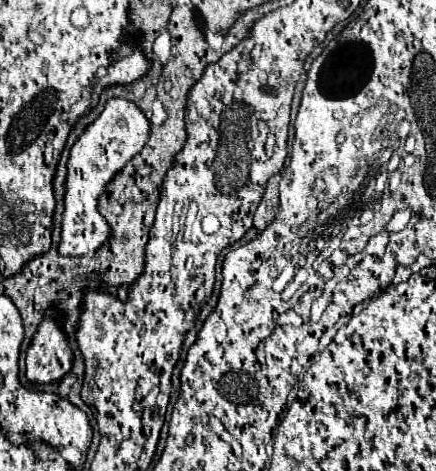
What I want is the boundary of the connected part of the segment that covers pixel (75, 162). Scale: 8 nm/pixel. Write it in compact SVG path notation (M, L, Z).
M112 98L104 106L102 114L92 122L78 142L70 150L66 196L64 196L64 216L62 216L62 242L58 252L62 256L82 256L96 252L106 240L110 240L110 226L98 212L98 196L110 178L124 168L124 164L138 154L148 140L148 120L140 108L124 98Z

